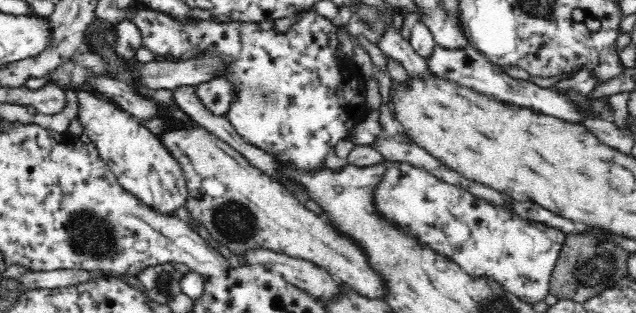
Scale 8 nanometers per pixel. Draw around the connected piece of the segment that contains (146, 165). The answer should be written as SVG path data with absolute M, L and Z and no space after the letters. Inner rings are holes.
M81 88L77 92L82 105L79 119L85 126L85 133L97 147L100 157L108 162L121 188L160 216L178 215L178 209L187 202L187 185L176 160L162 148L150 129L127 111L89 90Z

